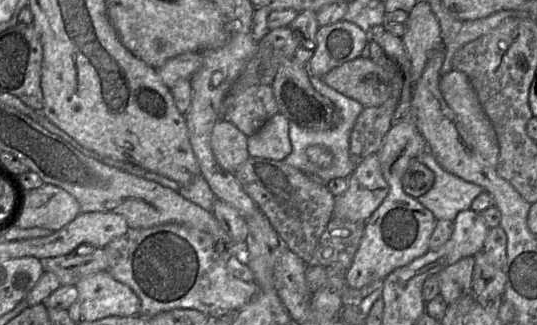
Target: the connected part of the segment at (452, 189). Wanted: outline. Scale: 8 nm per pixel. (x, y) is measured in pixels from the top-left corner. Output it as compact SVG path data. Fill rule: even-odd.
M428 146L416 160L427 166L435 176L431 189L416 199L437 220L453 221L460 211L471 209L474 198L484 192L482 187L445 171L428 151Z

